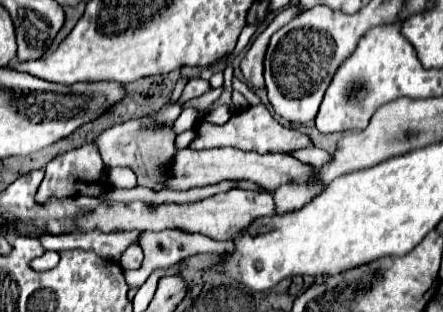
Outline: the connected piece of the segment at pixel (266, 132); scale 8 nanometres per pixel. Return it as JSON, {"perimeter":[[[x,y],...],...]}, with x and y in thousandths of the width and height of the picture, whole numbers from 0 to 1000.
{"perimeter":[[[567,337],[558,356],[530,362],[512,401],[449,401],[449,439],[431,458],[431,478],[476,478],[476,471],[535,471],[535,478],[576,478],[585,490],[652,490],[666,478],[702,471],[702,446],[666,413],[630,401],[594,337]]]}

